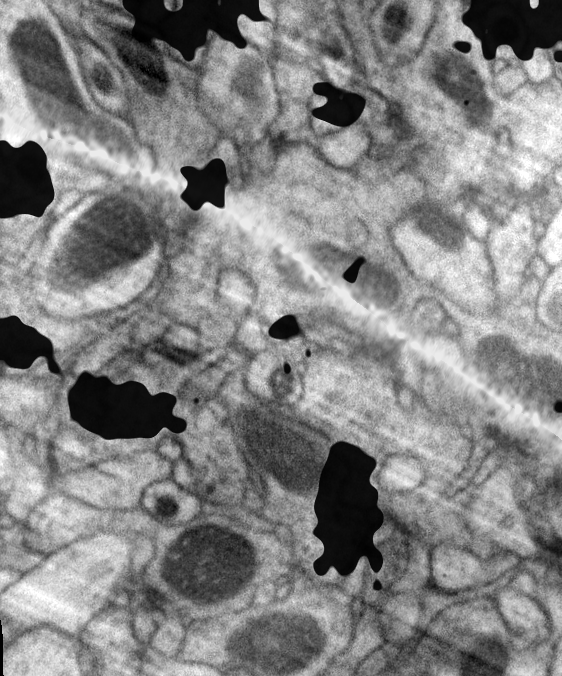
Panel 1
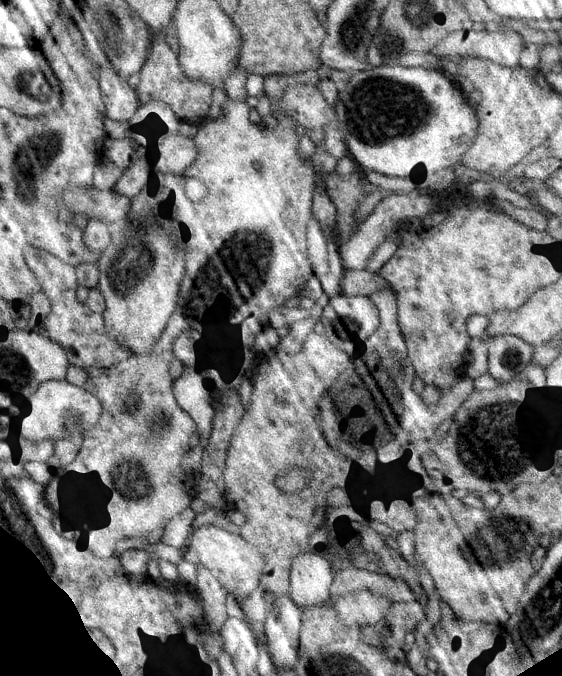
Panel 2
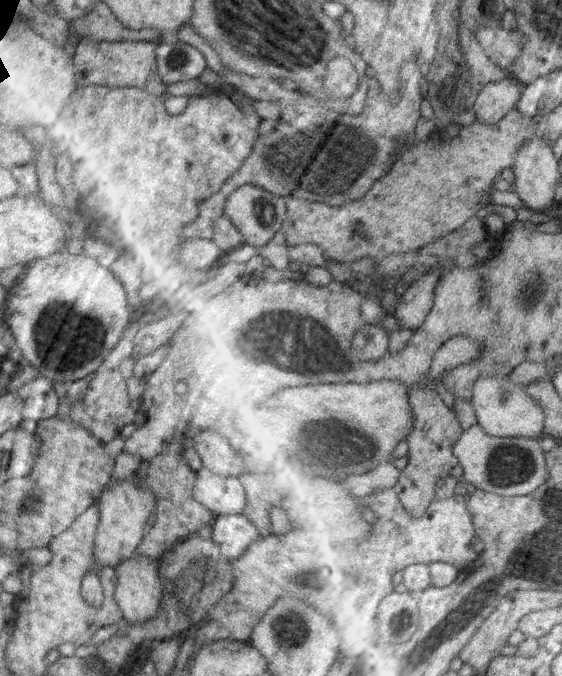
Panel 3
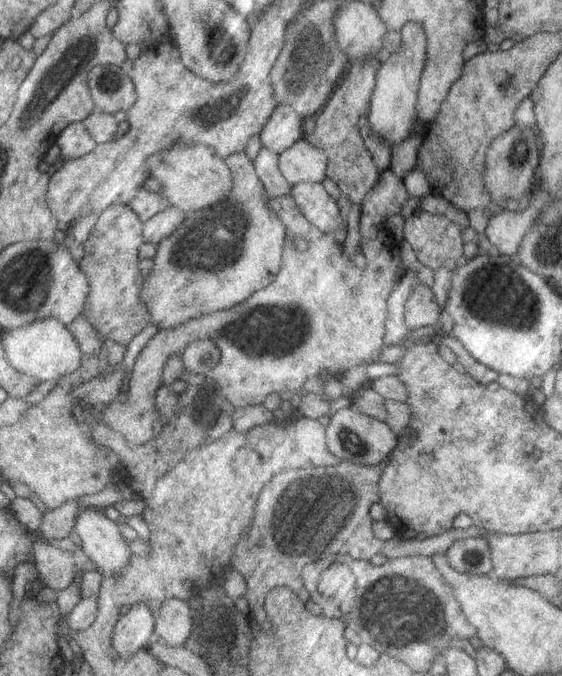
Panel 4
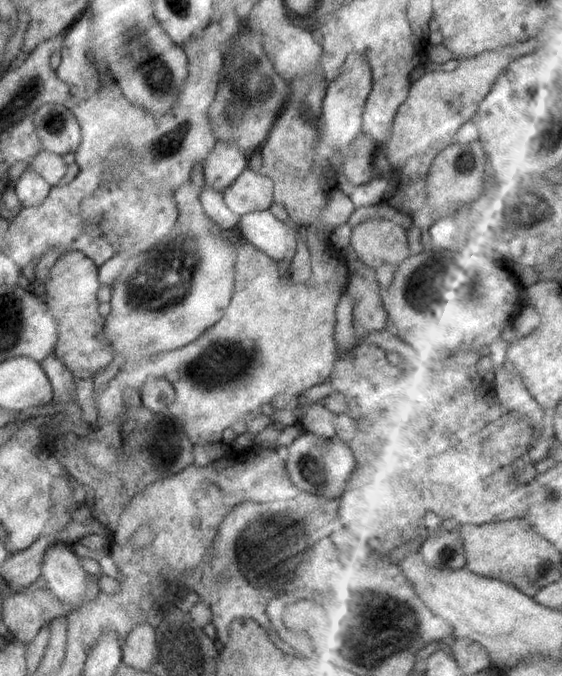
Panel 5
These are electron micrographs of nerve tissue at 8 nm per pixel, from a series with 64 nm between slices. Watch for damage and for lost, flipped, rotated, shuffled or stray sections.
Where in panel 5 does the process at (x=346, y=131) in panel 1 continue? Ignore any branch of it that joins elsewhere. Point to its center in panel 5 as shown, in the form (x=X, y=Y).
(x=264, y=230)

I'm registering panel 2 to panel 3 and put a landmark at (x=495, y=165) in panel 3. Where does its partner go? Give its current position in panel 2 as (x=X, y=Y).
(x=250, y=529)

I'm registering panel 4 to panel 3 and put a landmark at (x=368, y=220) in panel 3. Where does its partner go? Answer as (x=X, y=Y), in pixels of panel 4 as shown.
(x=250, y=472)

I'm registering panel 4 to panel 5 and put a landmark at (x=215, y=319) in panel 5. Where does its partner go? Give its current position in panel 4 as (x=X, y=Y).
(x=265, y=283)

